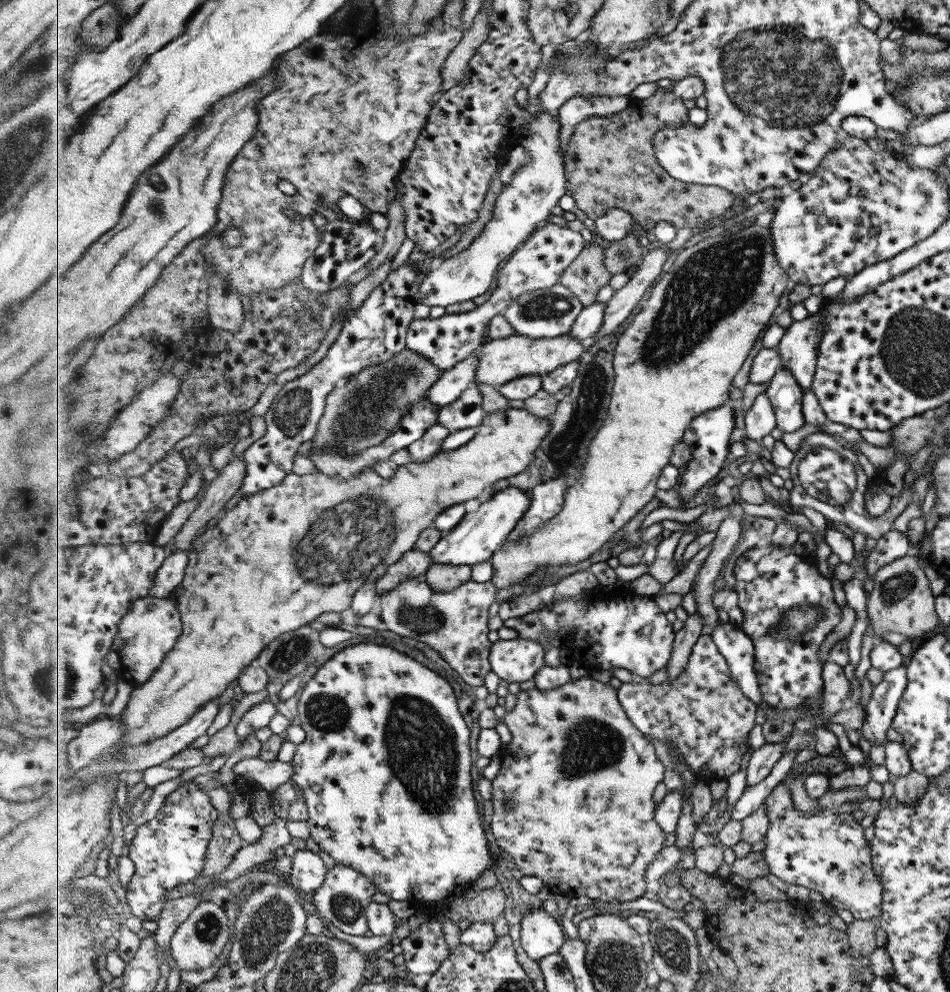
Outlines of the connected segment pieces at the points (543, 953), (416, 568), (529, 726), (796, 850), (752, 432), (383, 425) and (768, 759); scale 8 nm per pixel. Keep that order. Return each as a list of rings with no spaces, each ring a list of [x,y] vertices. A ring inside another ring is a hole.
[[[544,908],[530,912],[522,922],[523,947],[541,962],[552,954],[560,953],[568,936],[564,927]]]
[[[417,549],[410,552],[402,561],[392,564],[388,574],[379,580],[378,598],[382,599],[388,592],[396,590],[402,582],[408,582],[412,578],[427,575],[430,567],[434,564],[431,554],[420,552]]]
[[[590,674],[570,684],[556,688],[556,690],[540,690],[535,687],[530,690],[520,690],[512,699],[508,713],[504,716],[504,723],[510,728],[513,740],[501,750],[502,765],[496,780],[494,780],[494,816],[490,817],[493,833],[500,847],[508,852],[517,868],[526,875],[543,878],[554,896],[563,895],[575,901],[580,896],[604,902],[632,902],[646,895],[646,890],[651,889],[648,884],[648,867],[660,852],[666,848],[666,832],[656,819],[656,800],[654,792],[666,778],[666,766],[656,754],[656,746],[646,733],[642,732],[628,716],[619,697],[619,689],[612,687],[608,682],[601,682],[596,674]]]
[[[779,785],[772,797],[766,802],[768,815],[771,819],[771,830],[766,837],[764,855],[770,863],[772,874],[784,880],[789,885],[799,885],[810,890],[818,891],[823,897],[826,905],[834,911],[848,910],[855,919],[880,918],[882,902],[884,897],[884,886],[882,879],[874,872],[872,864],[872,844],[866,842],[864,828],[858,820],[847,814],[848,818],[838,818],[830,810],[820,810],[814,816],[808,816],[808,812],[800,811],[794,801],[792,792],[784,785]]]
[[[767,391],[757,396],[754,405],[746,412],[746,439],[762,440],[778,428],[776,410]]]
[[[406,348],[384,363],[376,363],[348,382],[342,382],[330,393],[318,434],[313,438],[318,450],[336,448],[344,454],[380,446],[402,425],[415,405],[429,396],[436,382],[446,374],[432,359],[412,348]]]
[[[788,740],[786,742],[766,743],[762,749],[756,750],[751,758],[747,769],[749,773],[749,785],[755,786],[761,784],[772,775],[778,762],[785,756]]]

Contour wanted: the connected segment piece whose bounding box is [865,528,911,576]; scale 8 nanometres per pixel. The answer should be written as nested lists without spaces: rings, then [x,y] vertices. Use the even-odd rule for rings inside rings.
[[[893,528],[878,538],[876,547],[866,557],[865,568],[875,576],[876,569],[884,567],[884,564],[911,554],[910,544],[907,533]]]

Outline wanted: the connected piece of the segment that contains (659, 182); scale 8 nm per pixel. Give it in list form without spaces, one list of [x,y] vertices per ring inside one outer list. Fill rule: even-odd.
[[[659,88],[658,91],[652,97],[638,100],[634,99],[628,109],[618,112],[616,114],[611,114],[608,116],[592,116],[578,124],[574,136],[571,137],[568,147],[568,155],[566,155],[566,164],[568,164],[568,195],[572,195],[576,200],[577,207],[585,211],[590,218],[594,221],[602,216],[606,216],[608,211],[612,209],[626,209],[636,217],[636,220],[642,224],[642,226],[647,230],[653,232],[657,229],[662,229],[665,225],[670,225],[673,229],[679,228],[694,228],[703,227],[708,223],[708,220],[714,220],[714,218],[723,218],[731,214],[731,208],[736,204],[736,194],[727,188],[722,188],[718,186],[708,186],[704,184],[694,184],[692,182],[684,182],[683,180],[678,180],[675,176],[668,172],[667,168],[664,168],[662,162],[660,162],[658,157],[658,152],[656,152],[656,144],[654,144],[654,139],[660,131],[671,129],[672,127],[687,128],[691,126],[691,109],[686,106],[684,98],[680,98],[674,90],[668,92],[665,89]]]

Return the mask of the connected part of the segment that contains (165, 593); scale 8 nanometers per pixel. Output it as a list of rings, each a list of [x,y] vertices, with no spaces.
[[[176,551],[158,571],[156,585],[151,595],[158,598],[171,598],[173,592],[184,582],[190,564],[188,551]]]

